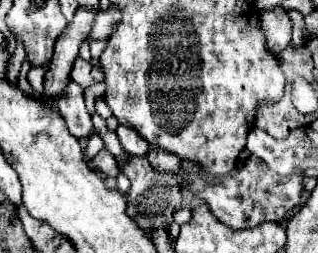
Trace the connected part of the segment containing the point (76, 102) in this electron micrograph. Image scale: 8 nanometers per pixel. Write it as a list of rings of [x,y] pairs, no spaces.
[[[70,82],[66,94],[56,100],[56,106],[58,106],[60,116],[66,120],[66,126],[72,136],[76,136],[78,140],[84,140],[92,134],[92,130],[94,130],[92,116],[88,114],[86,106],[84,106],[82,86],[78,86],[76,82]]]

